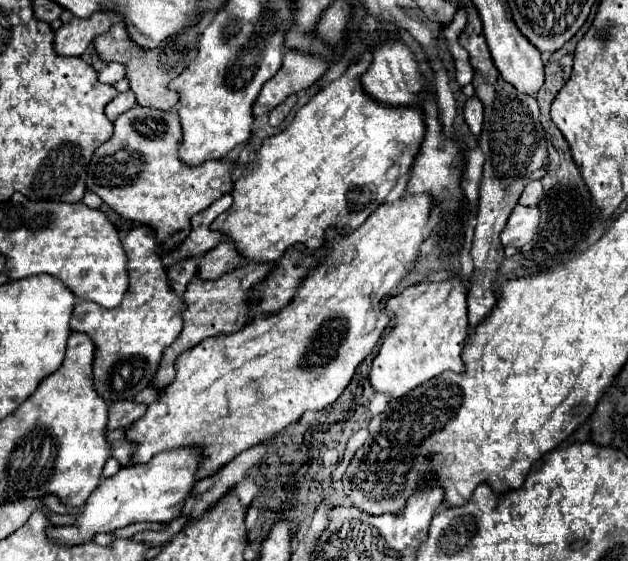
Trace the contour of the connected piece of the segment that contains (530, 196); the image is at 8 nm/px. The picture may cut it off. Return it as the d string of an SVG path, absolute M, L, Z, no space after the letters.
M530 181L530 183L524 187L518 203L520 203L520 205L538 205L538 203L542 201L542 195L544 195L544 193L542 193L542 183L540 183L540 181Z

